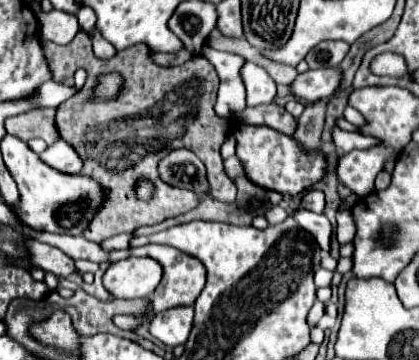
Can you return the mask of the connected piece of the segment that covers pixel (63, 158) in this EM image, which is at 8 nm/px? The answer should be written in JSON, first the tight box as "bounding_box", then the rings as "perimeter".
{"bounding_box":[39,140,81,174],"perimeter":[[[63,140],[51,144],[45,152],[39,154],[39,158],[63,174],[77,174],[81,170],[81,158],[77,158],[77,152],[71,150],[71,146]]]}

